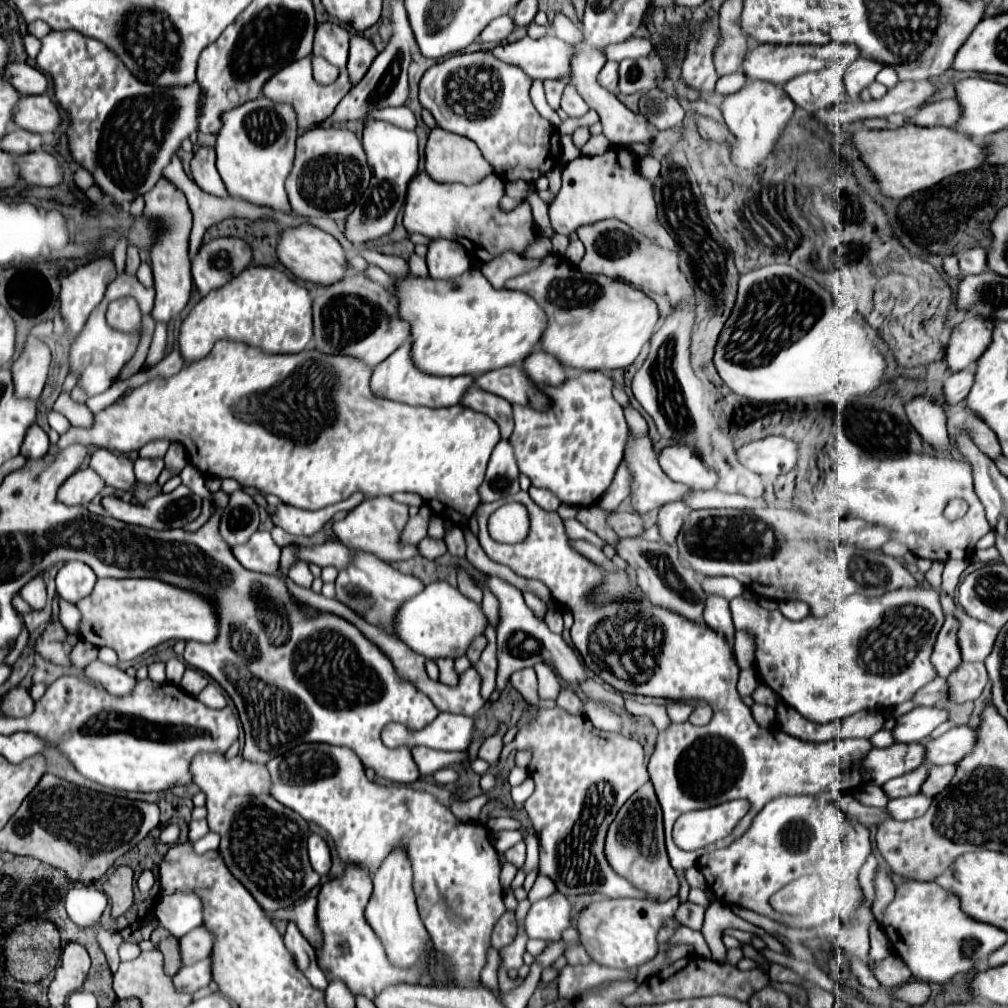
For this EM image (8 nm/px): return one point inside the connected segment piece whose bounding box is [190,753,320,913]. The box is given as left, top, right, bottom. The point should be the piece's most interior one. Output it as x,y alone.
263,844

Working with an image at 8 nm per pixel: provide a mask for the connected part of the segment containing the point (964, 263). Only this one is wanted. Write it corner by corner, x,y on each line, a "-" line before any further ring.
974,247
974,249
966,249
960,253
960,271
964,275
976,275
976,273
984,273
986,267
986,249
984,247

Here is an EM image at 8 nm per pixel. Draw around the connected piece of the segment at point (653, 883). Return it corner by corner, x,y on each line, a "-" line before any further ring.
644,783
620,809
614,823
608,829
606,837
606,857
612,869
632,881
638,889
646,891
656,901
666,901
674,897
680,889
676,871
672,869
666,845
664,845
664,825
662,825
662,807
654,793
652,783

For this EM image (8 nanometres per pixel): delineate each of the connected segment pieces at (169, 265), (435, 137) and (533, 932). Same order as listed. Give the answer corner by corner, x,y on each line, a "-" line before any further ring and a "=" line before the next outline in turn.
164,177
158,179
154,189
150,189
144,195
146,209
144,213
148,217
156,217
162,221
166,233
158,237
156,245
150,251
152,257
152,273
154,273
154,289
156,289
156,301
152,309
152,319
156,323
168,323
172,321
188,303
190,289
192,289
192,275
190,275
190,259
188,259
188,235
192,229
192,213
186,203
186,197
=
440,127
432,129
430,137
428,137
428,145
426,145
426,173
440,183
462,183
462,185
474,185
482,179
486,179
486,175
494,175
494,167
482,157
478,145
474,145
474,141
448,133
=
552,893
546,899
532,903
526,919
524,931
530,939
550,939
558,941
562,931
572,925
572,905
562,893

